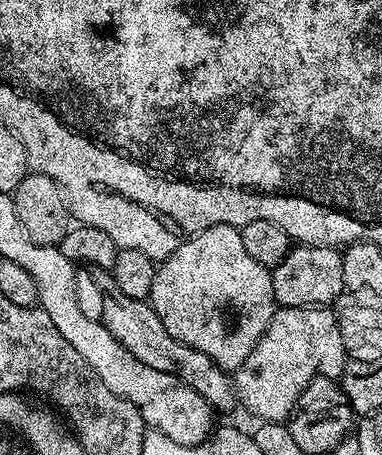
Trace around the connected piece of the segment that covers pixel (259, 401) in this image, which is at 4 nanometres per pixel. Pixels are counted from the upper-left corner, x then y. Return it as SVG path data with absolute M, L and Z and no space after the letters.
M303 307L278 308L274 312L267 331L255 343L251 355L243 359L243 363L232 374L233 390L237 393L240 408L261 417L265 423L281 423L286 420L298 408L303 394L314 384L316 377L340 378L345 369L347 350L343 339L339 335L339 323L336 312L329 307L314 307L304 309Z

